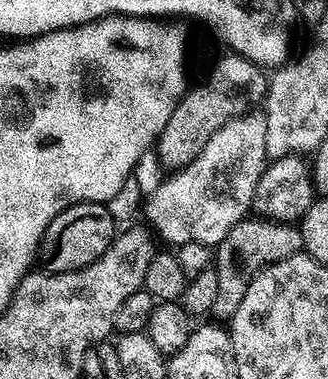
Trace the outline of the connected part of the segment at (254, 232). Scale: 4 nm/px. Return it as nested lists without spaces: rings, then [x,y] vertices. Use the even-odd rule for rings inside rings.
[[[247,216],[215,247],[215,269],[219,276],[219,289],[215,295],[215,304],[211,311],[217,320],[232,319],[239,308],[251,280],[265,266],[272,262],[287,260],[287,256],[302,253],[301,231],[296,225],[288,222],[277,222],[262,216]],[[225,318],[225,319],[221,319]]]

